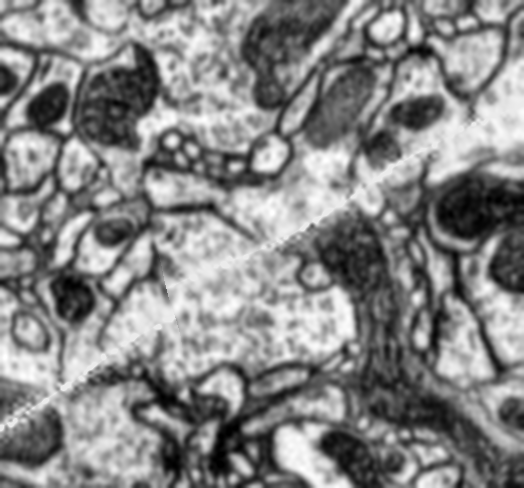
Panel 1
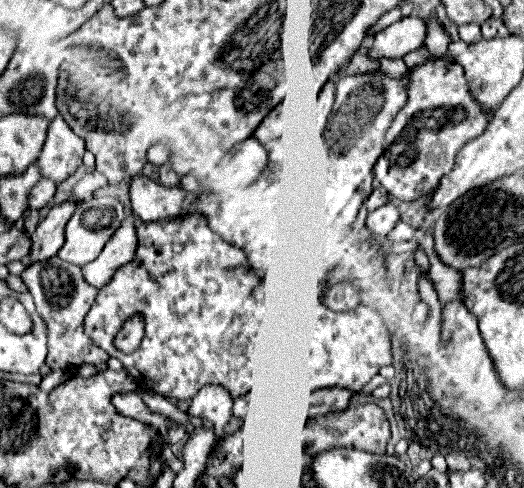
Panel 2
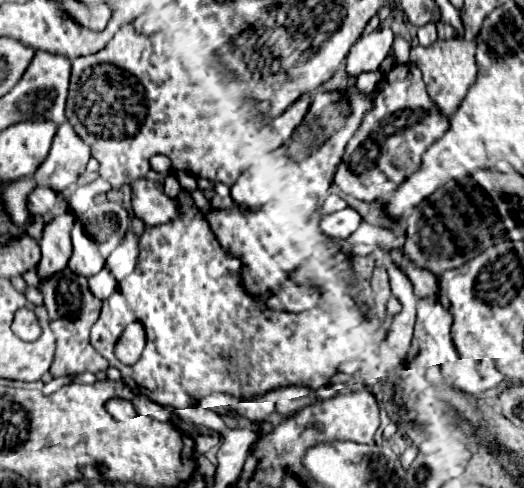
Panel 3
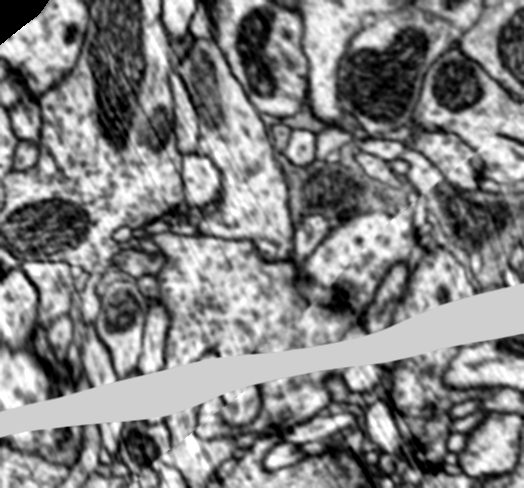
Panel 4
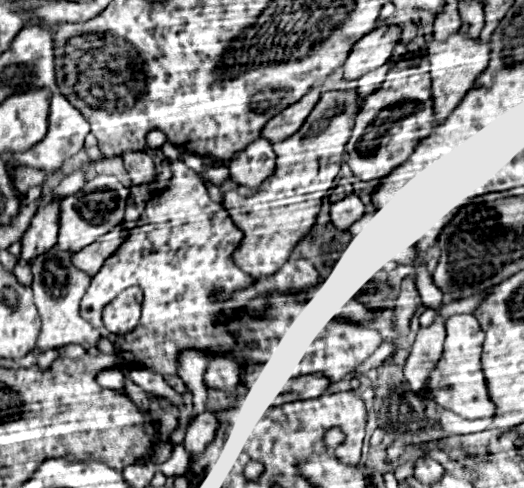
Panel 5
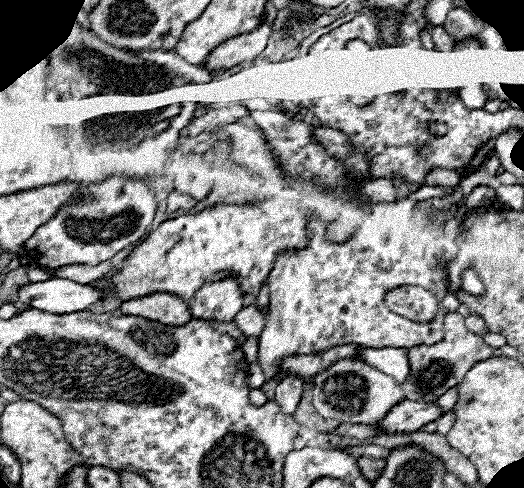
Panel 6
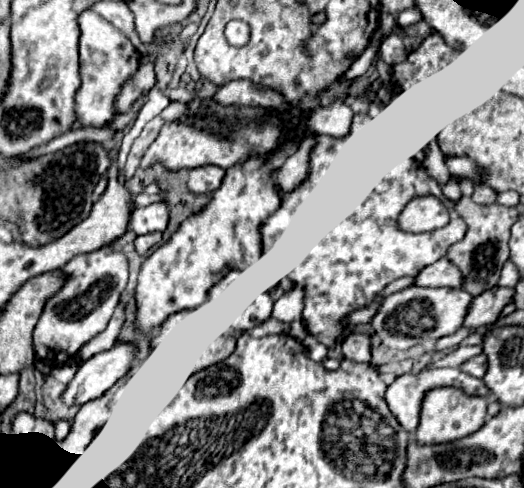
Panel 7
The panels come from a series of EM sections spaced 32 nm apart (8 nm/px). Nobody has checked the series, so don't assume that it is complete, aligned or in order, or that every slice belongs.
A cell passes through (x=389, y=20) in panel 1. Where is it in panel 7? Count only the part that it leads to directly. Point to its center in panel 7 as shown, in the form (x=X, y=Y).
(x=99, y=372)

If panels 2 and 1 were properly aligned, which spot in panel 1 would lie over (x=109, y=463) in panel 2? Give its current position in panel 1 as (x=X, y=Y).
(x=126, y=469)

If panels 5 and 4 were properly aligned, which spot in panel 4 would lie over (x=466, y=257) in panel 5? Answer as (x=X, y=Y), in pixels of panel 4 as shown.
(x=376, y=102)

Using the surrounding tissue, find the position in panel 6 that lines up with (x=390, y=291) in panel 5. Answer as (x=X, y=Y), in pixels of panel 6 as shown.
(x=211, y=133)

